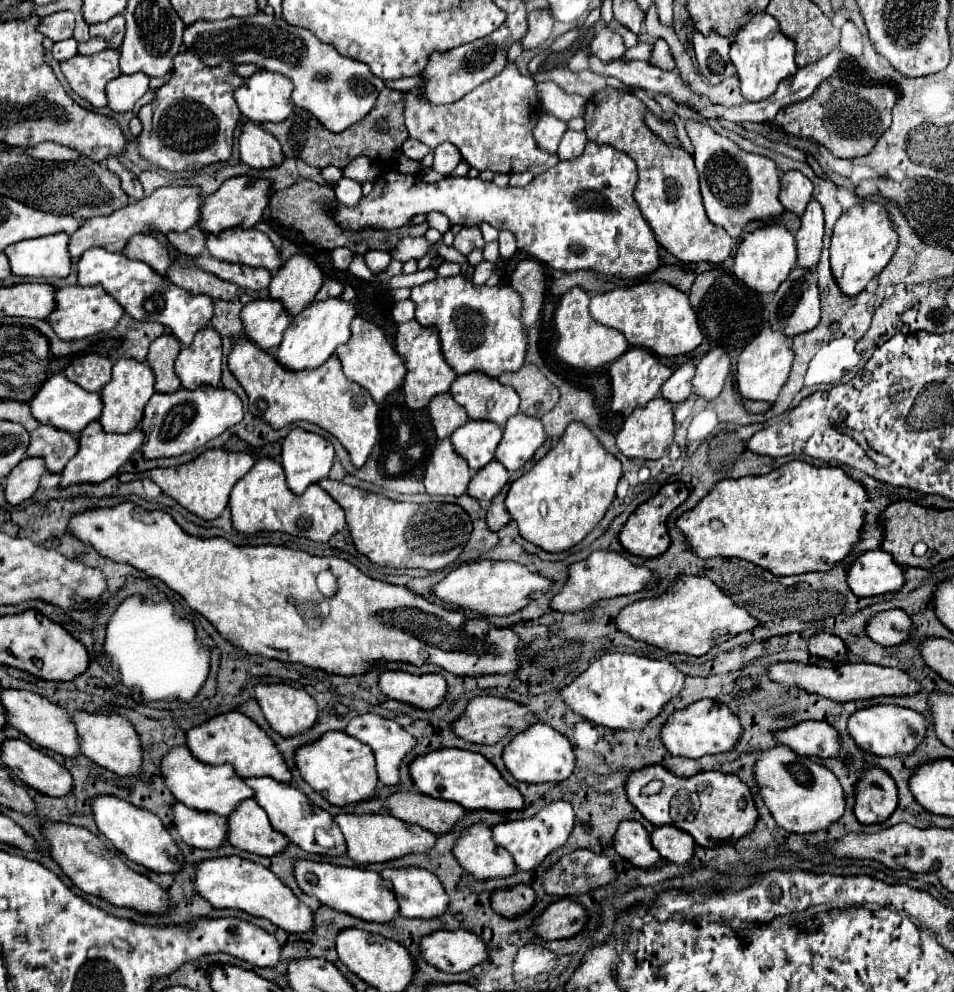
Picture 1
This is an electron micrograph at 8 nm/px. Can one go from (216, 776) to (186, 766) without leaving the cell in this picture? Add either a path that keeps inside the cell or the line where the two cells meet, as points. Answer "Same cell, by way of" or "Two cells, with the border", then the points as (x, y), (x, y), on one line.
Same cell, by way of (199, 775)

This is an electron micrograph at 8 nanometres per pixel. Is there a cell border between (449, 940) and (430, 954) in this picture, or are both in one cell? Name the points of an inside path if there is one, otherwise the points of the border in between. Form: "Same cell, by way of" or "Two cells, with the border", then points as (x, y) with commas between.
Same cell, by way of (436, 942)

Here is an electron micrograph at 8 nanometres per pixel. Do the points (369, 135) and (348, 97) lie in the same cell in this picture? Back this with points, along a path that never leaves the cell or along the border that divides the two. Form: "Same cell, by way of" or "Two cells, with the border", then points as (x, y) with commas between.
Two cells, with the border (337, 133), (342, 133), (347, 127), (351, 127), (351, 125), (364, 119), (368, 112), (371, 112), (371, 109), (376, 105), (379, 95)

